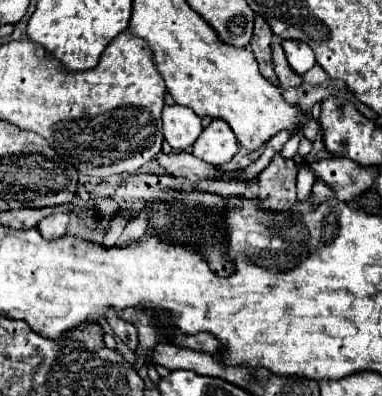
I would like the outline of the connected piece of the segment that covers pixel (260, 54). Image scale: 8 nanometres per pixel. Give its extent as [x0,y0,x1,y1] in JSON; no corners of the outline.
[251,16,277,86]

